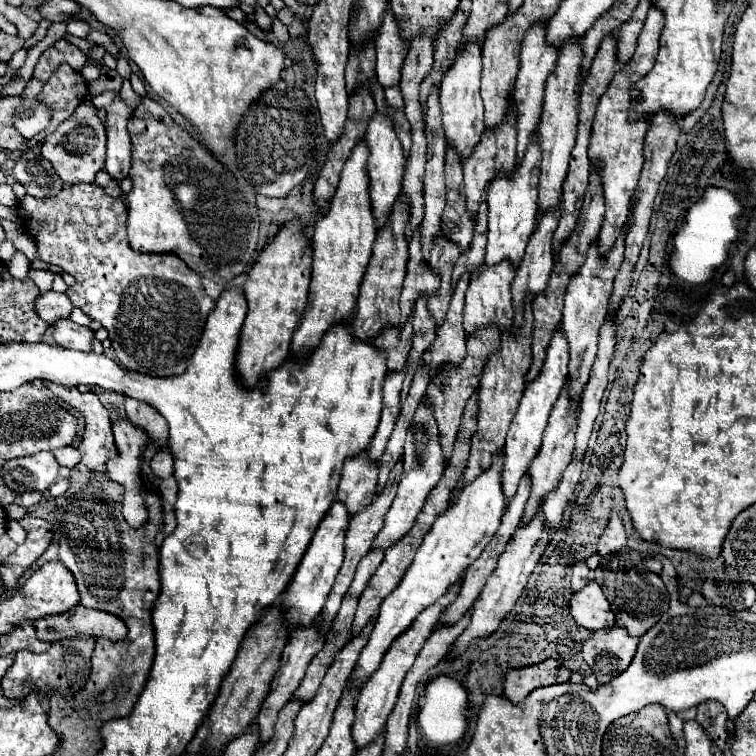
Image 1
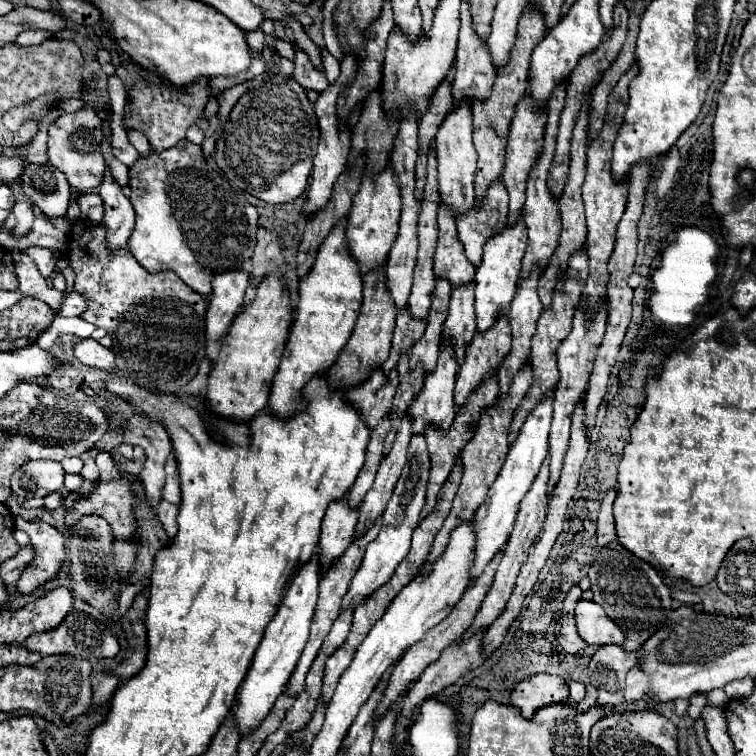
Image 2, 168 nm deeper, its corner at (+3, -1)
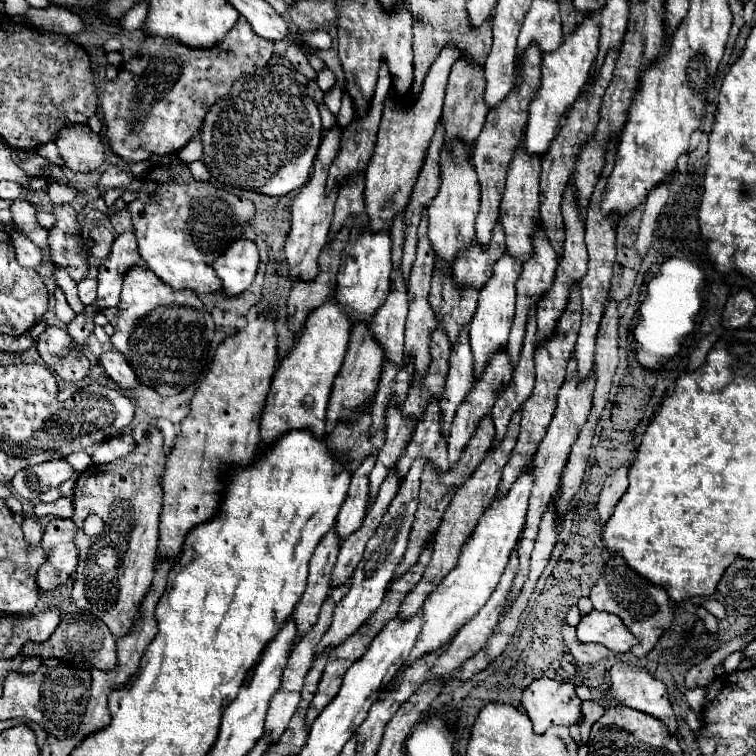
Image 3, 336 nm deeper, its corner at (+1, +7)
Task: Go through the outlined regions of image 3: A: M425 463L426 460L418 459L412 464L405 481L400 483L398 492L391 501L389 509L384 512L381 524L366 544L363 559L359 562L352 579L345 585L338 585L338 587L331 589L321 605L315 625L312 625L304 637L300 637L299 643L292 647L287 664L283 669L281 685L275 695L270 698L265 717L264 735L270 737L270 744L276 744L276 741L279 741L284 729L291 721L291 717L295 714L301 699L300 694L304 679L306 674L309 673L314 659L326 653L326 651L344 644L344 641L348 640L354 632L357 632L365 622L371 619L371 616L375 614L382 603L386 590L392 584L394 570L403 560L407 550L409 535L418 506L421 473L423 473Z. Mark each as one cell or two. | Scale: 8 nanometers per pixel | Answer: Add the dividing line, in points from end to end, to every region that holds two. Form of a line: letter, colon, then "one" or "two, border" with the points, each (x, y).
A: two, border (349, 582), (346, 593), (334, 605), (331, 623), (317, 644), (314, 658)

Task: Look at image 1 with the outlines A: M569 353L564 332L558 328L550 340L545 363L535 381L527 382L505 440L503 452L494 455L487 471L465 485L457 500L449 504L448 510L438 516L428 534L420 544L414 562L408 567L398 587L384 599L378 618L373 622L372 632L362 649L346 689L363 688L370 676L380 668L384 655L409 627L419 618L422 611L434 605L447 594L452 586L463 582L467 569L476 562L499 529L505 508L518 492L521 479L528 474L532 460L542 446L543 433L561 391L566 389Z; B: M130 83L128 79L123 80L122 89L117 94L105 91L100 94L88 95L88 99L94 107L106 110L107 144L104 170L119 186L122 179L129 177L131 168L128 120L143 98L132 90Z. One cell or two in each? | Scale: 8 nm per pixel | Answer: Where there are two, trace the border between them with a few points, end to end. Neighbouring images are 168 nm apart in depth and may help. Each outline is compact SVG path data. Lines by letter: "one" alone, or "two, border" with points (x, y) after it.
A: two, border (503, 451), (504, 457), (499, 480), (505, 506)
B: one

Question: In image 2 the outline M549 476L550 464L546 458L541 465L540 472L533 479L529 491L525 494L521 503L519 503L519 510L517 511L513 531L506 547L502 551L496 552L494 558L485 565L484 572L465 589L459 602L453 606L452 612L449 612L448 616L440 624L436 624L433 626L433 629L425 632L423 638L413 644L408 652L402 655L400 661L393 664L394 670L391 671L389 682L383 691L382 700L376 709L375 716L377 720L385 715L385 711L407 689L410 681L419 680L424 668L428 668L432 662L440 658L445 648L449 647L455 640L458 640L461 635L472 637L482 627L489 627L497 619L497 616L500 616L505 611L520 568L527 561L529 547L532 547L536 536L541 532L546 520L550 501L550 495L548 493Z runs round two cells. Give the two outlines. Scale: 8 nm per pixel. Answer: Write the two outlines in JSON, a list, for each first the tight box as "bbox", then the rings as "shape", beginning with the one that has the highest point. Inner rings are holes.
[{"bbox":[464,458,550,637],"shape":[[[546,458],[541,465],[540,472],[537,474],[536,478],[533,479],[529,491],[525,494],[521,503],[519,503],[519,510],[517,511],[513,531],[511,532],[506,547],[503,549],[502,559],[494,574],[491,589],[487,591],[487,595],[475,615],[475,619],[469,625],[469,629],[464,632],[464,637],[472,637],[478,630],[482,629],[482,627],[489,627],[491,623],[497,619],[497,616],[500,616],[500,614],[505,611],[520,568],[523,566],[523,563],[527,561],[529,547],[532,547],[536,536],[541,532],[546,520],[550,501],[550,495],[548,493],[549,476],[550,464],[549,460]]]},{"bbox":[375,550,503,720],"shape":[[[503,550],[497,551],[494,558],[485,565],[484,572],[482,572],[482,574],[477,577],[475,581],[472,581],[470,586],[465,589],[459,602],[453,606],[452,612],[449,612],[448,616],[444,618],[440,624],[436,624],[433,626],[433,629],[425,632],[423,638],[421,638],[419,642],[413,644],[413,646],[409,648],[408,652],[402,655],[400,661],[393,664],[394,670],[391,671],[389,682],[383,691],[382,700],[379,702],[376,709],[375,716],[377,720],[381,719],[382,716],[385,715],[385,711],[392,706],[393,701],[400,697],[404,690],[407,689],[407,685],[410,684],[410,681],[419,680],[424,668],[428,668],[432,662],[435,662],[437,658],[440,658],[441,653],[445,651],[445,648],[449,647],[451,643],[455,642],[455,640],[458,640],[460,636],[464,635],[464,632],[469,629],[469,625],[475,619],[475,615],[485,599],[487,591],[491,589],[491,583],[499,562],[502,559],[502,555]]]}]

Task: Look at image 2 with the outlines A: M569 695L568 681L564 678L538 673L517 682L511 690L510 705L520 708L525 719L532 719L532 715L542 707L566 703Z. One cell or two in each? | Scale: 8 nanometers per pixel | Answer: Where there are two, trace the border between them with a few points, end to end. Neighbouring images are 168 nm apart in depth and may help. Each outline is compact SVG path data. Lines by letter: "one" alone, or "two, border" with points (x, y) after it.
A: one

